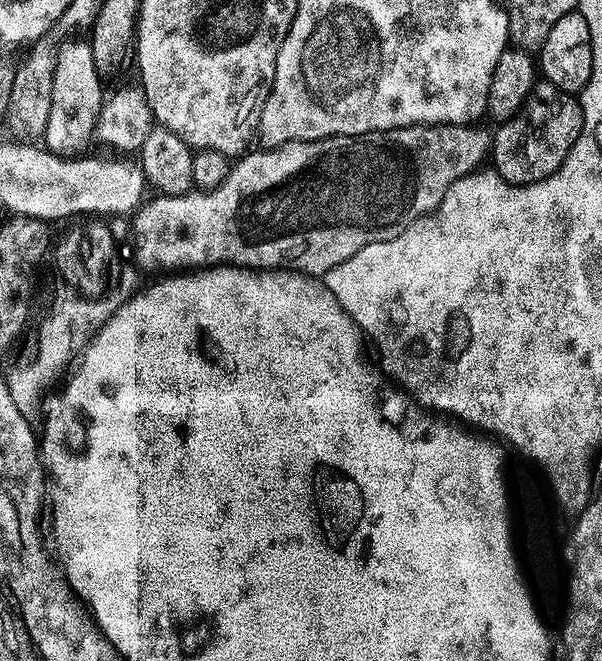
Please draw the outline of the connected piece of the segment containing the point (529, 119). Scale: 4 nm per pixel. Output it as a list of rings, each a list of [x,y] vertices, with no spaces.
[[[547,82],[537,83],[524,107],[495,129],[490,153],[495,172],[507,184],[538,184],[552,176],[566,162],[574,142],[578,142],[584,115],[573,93],[558,90]]]

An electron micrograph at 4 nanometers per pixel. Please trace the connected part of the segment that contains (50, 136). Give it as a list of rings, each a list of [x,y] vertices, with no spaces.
[[[71,38],[64,41],[57,54],[54,69],[53,101],[50,102],[50,114],[46,122],[43,141],[47,151],[57,156],[69,157],[84,147],[88,139],[93,139],[99,112],[103,110],[106,91],[100,85],[101,69],[94,62],[94,50],[87,39]]]

